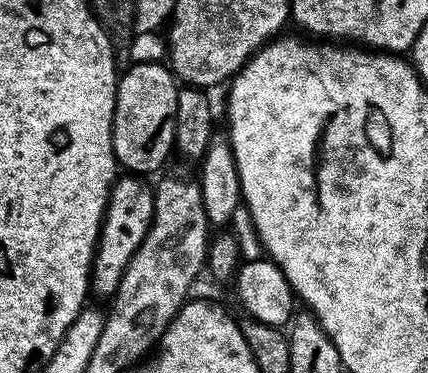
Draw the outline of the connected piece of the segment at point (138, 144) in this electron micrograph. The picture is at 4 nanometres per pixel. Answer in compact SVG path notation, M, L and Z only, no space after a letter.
M165 63L130 65L118 77L114 103L114 157L130 174L154 172L174 148L174 115L179 81Z

